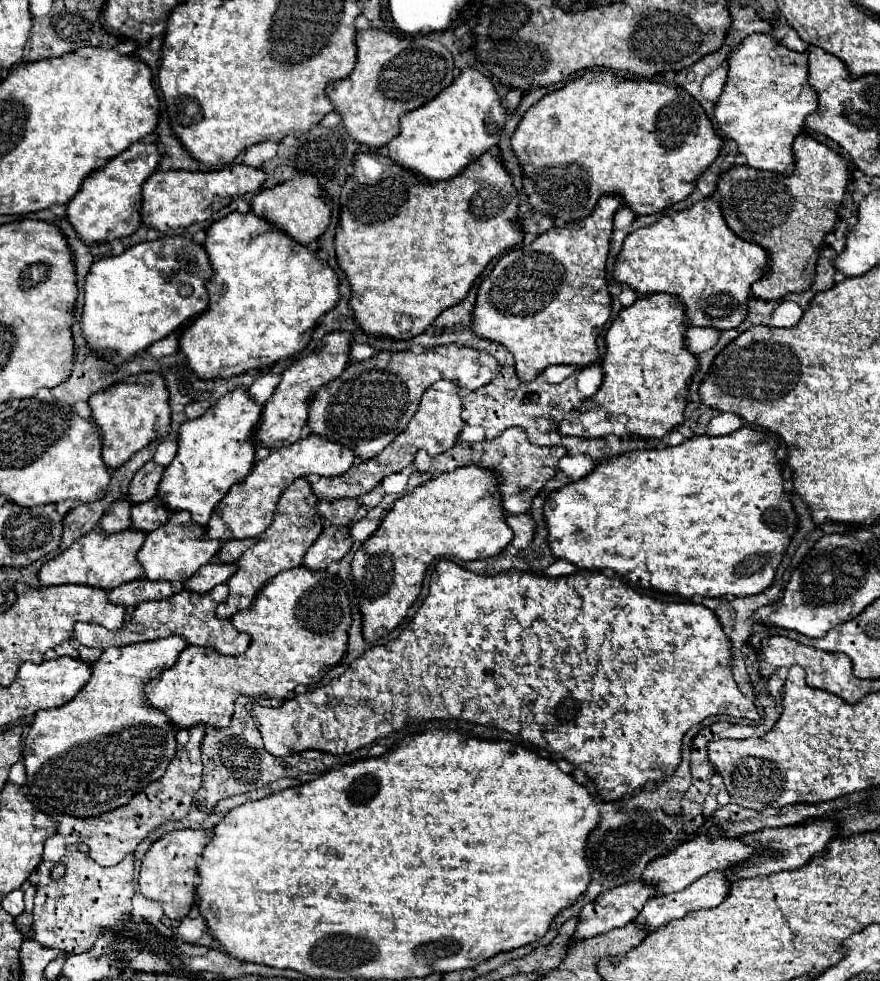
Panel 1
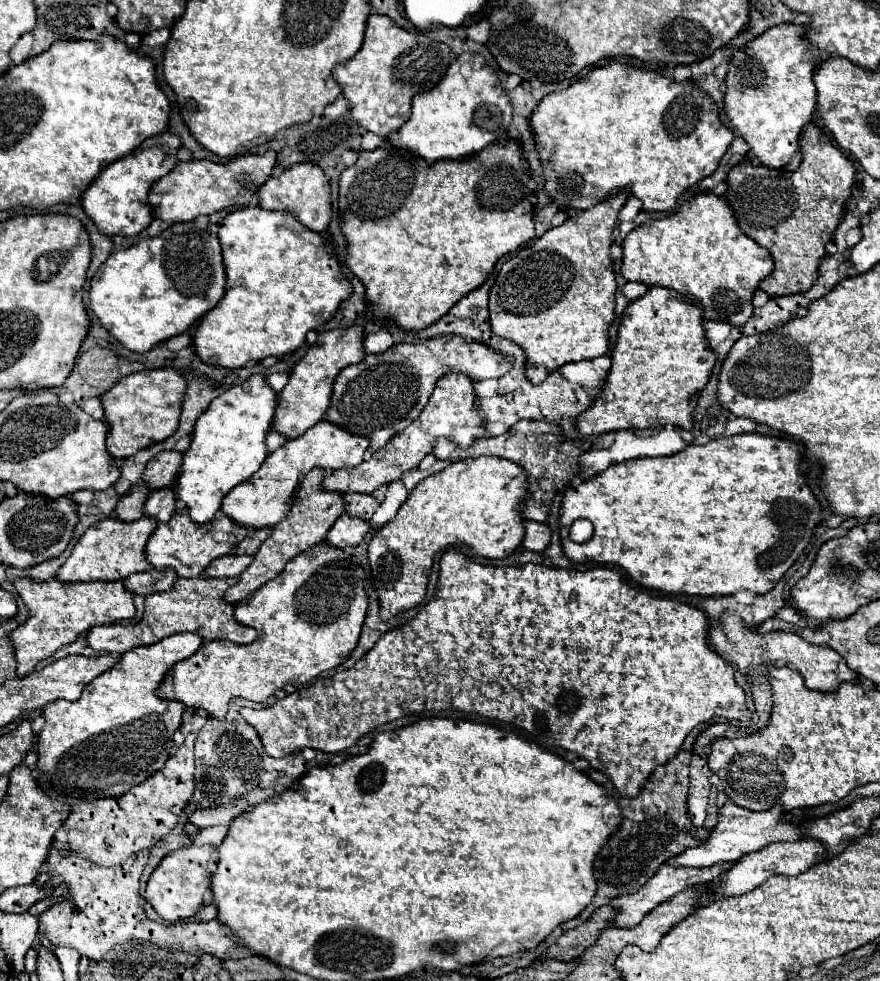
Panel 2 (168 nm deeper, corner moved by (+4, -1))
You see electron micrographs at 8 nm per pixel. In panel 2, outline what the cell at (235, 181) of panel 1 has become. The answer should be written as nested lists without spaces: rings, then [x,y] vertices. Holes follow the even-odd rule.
[[[266,151],[262,155],[240,155],[230,163],[214,163],[214,161],[186,161],[178,163],[166,177],[154,183],[150,191],[150,205],[156,219],[166,223],[184,223],[192,221],[198,215],[212,215],[230,205],[252,205],[256,201],[258,189],[266,183],[276,163],[276,153]]]

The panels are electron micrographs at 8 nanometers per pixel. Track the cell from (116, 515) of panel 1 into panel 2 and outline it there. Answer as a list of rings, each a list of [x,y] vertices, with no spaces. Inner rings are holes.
[[[140,481],[136,483],[134,489],[130,489],[122,499],[120,503],[116,505],[114,509],[114,517],[116,519],[124,519],[124,521],[134,521],[134,519],[140,519],[142,517],[142,503],[146,501],[146,483]]]

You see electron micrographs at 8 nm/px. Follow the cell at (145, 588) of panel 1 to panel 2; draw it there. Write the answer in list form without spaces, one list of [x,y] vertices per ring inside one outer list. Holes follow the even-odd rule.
[[[170,567],[166,571],[158,571],[158,569],[150,569],[150,571],[144,571],[144,573],[138,573],[138,575],[130,575],[124,585],[126,589],[130,589],[132,593],[136,595],[152,595],[152,593],[160,593],[160,591],[166,591],[174,585],[178,575],[174,575],[174,571],[170,571]]]

